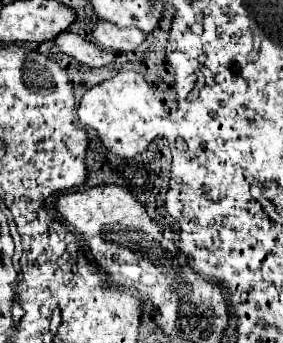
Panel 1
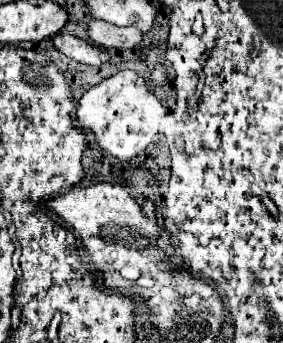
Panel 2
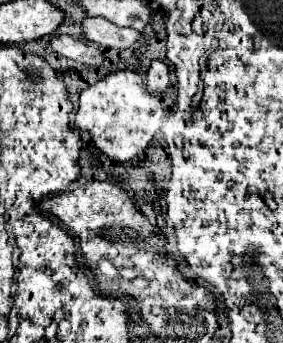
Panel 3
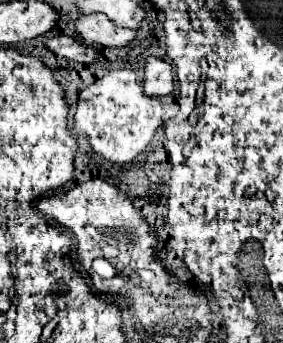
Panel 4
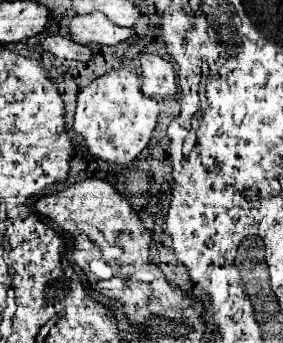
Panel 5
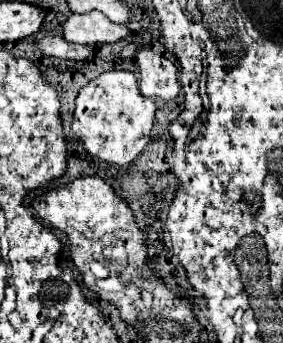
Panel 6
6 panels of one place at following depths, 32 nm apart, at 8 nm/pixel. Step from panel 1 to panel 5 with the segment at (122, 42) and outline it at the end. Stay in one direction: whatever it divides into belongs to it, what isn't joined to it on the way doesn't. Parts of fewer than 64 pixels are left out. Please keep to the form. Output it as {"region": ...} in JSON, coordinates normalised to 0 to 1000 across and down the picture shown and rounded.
{"region":[[[318,35],[297,47],[269,41],[261,52],[247,52],[240,70],[240,111],[261,117],[269,128],[304,128],[304,134],[424,128],[466,105],[473,105],[466,82],[410,76],[353,35]]]}

